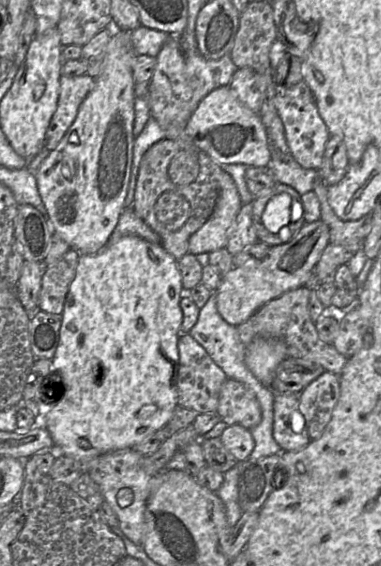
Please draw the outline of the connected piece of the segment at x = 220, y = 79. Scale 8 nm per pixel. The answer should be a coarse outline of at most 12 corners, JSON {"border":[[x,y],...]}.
{"border":[[231,54],[218,60],[186,57],[195,111],[213,90],[228,86],[237,71]]}

